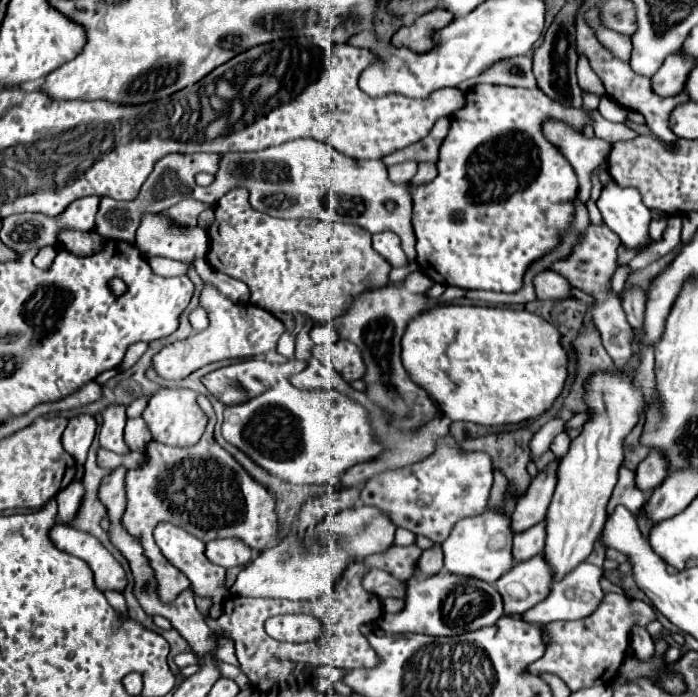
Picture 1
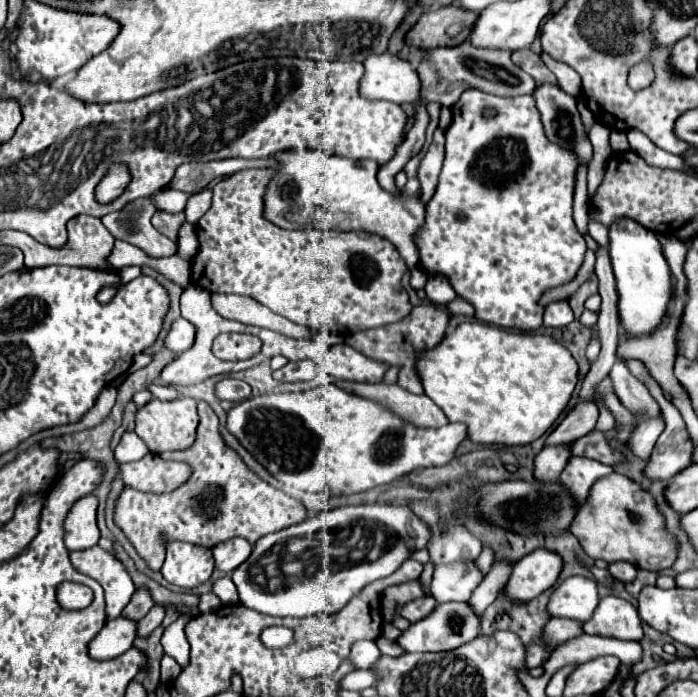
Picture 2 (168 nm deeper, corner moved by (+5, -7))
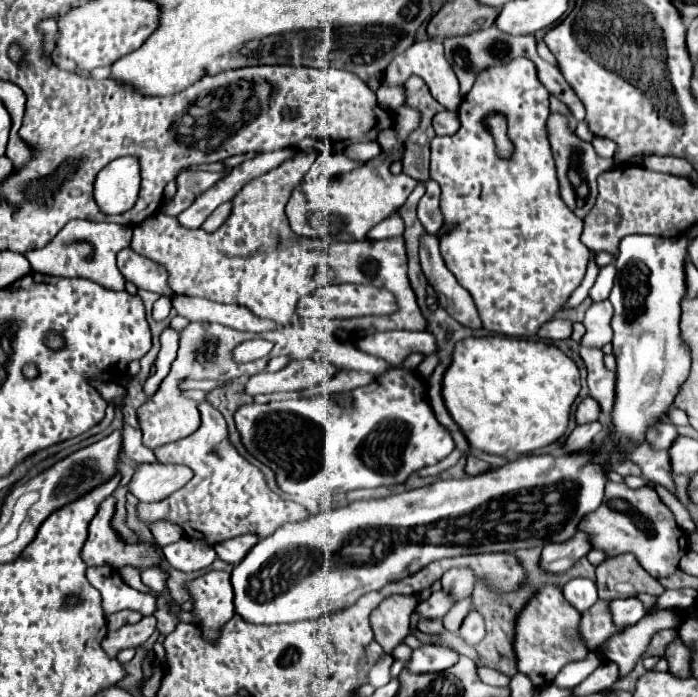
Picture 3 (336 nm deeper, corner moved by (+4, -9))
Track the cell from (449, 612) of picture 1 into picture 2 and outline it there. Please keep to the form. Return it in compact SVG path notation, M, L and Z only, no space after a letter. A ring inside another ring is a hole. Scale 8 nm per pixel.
M446 602L446 604L438 604L434 612L430 612L420 622L410 624L396 642L406 652L442 652L474 640L478 632L480 632L480 616L474 612L474 608L468 602Z

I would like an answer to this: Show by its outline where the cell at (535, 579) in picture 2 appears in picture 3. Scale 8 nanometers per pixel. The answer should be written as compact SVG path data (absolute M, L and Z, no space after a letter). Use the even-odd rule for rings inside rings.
M577 530L577 534L569 538L567 542L545 546L543 556L541 556L541 566L549 572L559 574L559 572L569 570L579 558L583 558L591 550L593 546L589 542L589 534Z

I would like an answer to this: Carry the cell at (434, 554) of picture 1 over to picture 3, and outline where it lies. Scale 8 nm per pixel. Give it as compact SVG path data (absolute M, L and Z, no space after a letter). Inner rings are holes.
M393 596L373 610L371 628L385 654L391 654L409 634L409 618L417 604L415 596Z

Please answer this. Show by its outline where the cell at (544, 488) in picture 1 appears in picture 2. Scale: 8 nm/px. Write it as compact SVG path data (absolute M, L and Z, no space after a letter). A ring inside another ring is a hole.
M568 444L564 446L544 446L542 452L536 456L536 470L534 470L534 478L538 482L556 482L560 472L564 470L566 462L570 458L568 452Z

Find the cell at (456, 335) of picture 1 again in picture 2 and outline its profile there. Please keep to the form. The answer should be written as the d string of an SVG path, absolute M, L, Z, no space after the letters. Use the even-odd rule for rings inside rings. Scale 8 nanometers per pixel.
M462 322L462 324L456 326L454 332L446 334L434 348L422 350L418 354L418 358L416 358L416 372L418 372L420 380L422 380L422 386L424 386L426 396L432 398L432 402L446 414L446 418L450 422L462 422L462 424L466 424L468 438L472 442L476 442L476 444L506 444L506 446L528 444L528 442L540 438L556 422L556 418L560 416L560 412L568 404L568 400L570 400L570 396L574 392L574 386L578 382L578 364L576 364L576 360L554 338L544 336L544 334L536 334L536 332L510 332L510 330L504 330L500 326L492 326L492 324L484 324L484 322Z

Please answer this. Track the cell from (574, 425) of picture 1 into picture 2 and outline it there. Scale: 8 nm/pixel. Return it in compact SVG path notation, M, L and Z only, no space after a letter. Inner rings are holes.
M592 430L586 436L582 436L580 440L574 440L574 444L570 444L570 452L574 456L588 456L588 458L600 460L604 464L614 464L614 462L622 460L622 456L618 452L612 452L604 432L600 432L600 430Z

